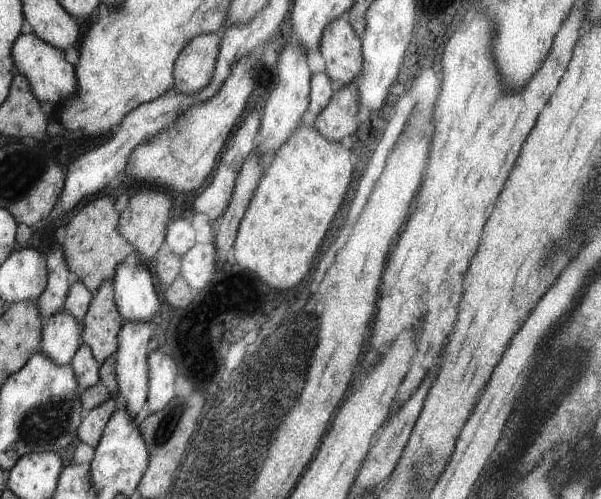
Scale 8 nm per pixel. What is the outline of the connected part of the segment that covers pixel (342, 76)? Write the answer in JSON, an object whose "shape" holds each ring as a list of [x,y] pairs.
{"shape":[[[346,16],[338,18],[324,31],[319,50],[325,59],[325,74],[335,87],[351,84],[364,67],[358,34]]]}

